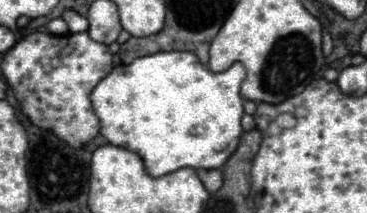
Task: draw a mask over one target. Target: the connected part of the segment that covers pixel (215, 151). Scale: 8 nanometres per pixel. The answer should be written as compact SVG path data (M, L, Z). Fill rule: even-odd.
M159 51L155 55L137 57L129 65L113 67L113 71L91 91L91 103L101 121L101 135L111 145L139 153L151 177L161 177L183 167L219 169L233 155L243 133L243 97L239 93L243 79L245 67L241 63L233 63L223 73L211 73L191 51Z

